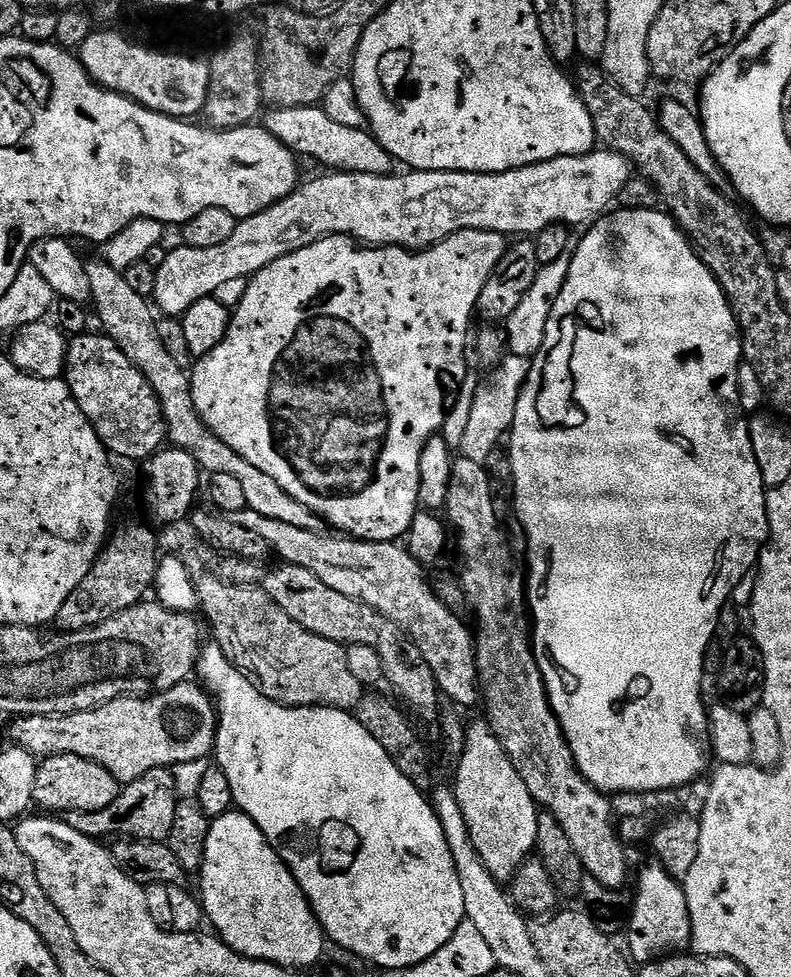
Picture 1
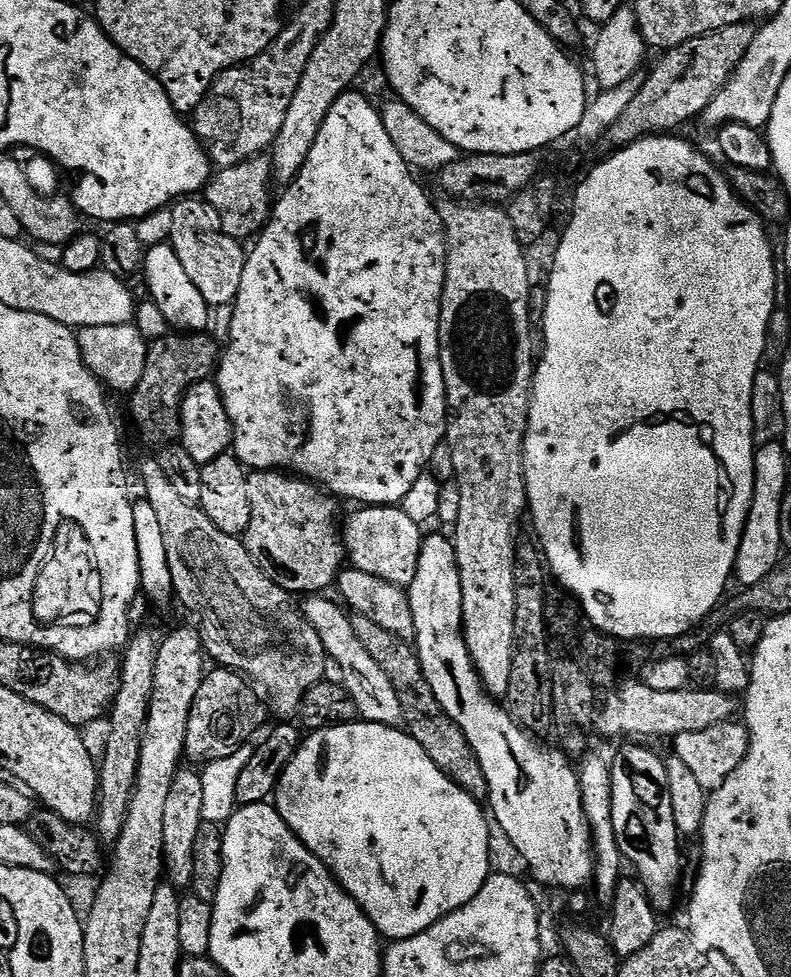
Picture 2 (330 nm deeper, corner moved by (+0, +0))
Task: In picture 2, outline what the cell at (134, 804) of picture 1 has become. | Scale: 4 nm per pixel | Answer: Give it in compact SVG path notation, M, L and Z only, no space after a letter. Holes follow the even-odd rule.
M223 666L213 669L213 672L211 669L205 675L202 686L198 686L198 698L194 698L194 706L190 706L190 722L186 722L184 754L196 766L200 766L200 763L211 766L218 758L230 758L230 754L253 739L251 736L263 726L264 719L270 716L257 689L239 672Z

